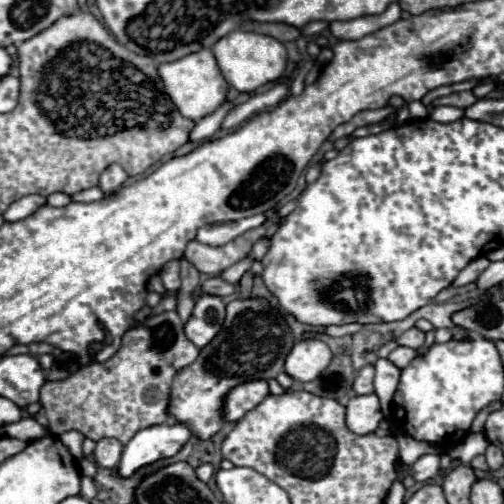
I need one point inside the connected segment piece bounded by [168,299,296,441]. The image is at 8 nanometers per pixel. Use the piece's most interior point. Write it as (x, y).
(256, 341)

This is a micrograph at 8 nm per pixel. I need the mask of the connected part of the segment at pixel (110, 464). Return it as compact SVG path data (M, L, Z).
M100 439L94 449L94 461L98 467L114 469L122 455L122 443L118 439Z

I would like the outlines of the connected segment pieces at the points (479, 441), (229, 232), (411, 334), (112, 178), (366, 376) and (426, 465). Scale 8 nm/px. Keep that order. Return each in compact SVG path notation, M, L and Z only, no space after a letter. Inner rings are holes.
M468 433L448 455L456 461L470 463L476 455L482 455L486 447L488 447L488 439L484 437L484 433Z
M254 215L254 217L246 217L242 221L230 221L230 223L218 223L218 225L204 225L202 229L198 229L196 241L204 243L204 245L226 245L232 239L236 239L238 235L260 227L266 221L266 215Z
M416 327L408 329L406 333L402 333L398 339L396 339L398 345L404 345L404 347L410 347L410 349L418 349L422 343L424 343L424 333Z
M108 165L108 169L102 171L100 175L100 189L108 195L108 193L114 193L116 189L122 187L122 183L128 179L126 171L120 167L120 165Z
M366 365L358 371L356 381L354 381L354 391L356 395L366 395L366 393L374 393L374 365Z
M424 455L412 465L412 475L420 483L432 479L438 471L440 471L440 457L438 455Z

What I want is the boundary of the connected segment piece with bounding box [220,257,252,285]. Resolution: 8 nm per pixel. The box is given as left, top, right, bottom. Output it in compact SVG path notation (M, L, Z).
M246 257L246 259L238 261L236 265L232 265L232 267L224 269L224 271L220 273L220 279L224 279L224 281L228 281L228 283L236 285L236 283L242 279L242 275L244 275L244 273L250 269L250 265L252 265L252 261Z

